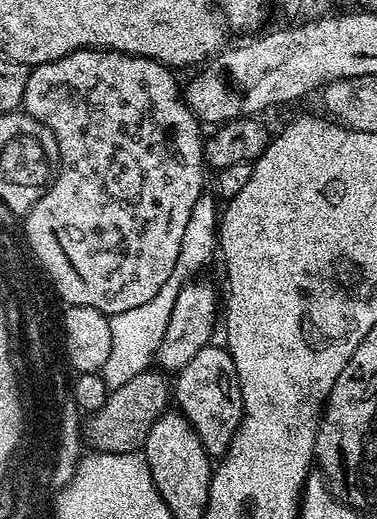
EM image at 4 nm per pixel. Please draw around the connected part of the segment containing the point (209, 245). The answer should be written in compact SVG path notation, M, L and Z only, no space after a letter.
M211 191L203 192L197 203L193 203L193 212L189 214L189 224L185 226L185 236L181 239L177 267L173 267L173 275L165 279L165 287L161 287L161 291L157 291L157 295L153 295L149 303L141 303L141 307L110 314L109 335L113 335L113 343L109 346L109 359L105 359L105 367L101 370L108 390L122 387L124 383L129 383L129 379L148 372L149 364L155 358L155 351L161 339L165 339L165 327L169 327L169 319L173 315L173 307L177 303L181 287L196 275L202 274L199 272L214 257L216 260L220 216L221 205L216 194Z

